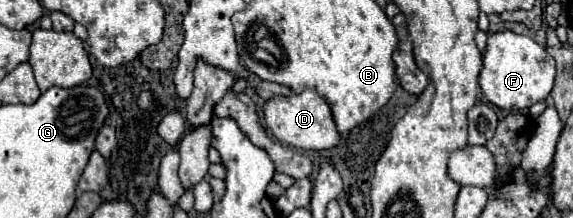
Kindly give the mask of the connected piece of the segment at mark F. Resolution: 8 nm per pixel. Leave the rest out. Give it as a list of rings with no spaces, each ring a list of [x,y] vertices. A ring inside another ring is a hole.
[[[500,31],[488,35],[486,51],[482,55],[480,89],[492,105],[508,113],[524,111],[532,103],[544,101],[552,93],[554,77],[556,77],[554,57],[548,55],[548,51],[542,45],[538,45],[532,37],[518,35],[512,31]]]

